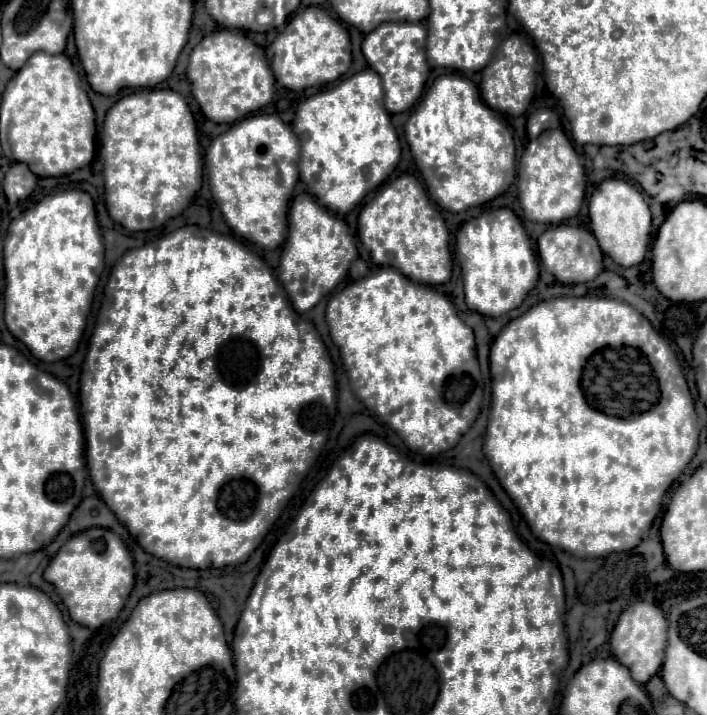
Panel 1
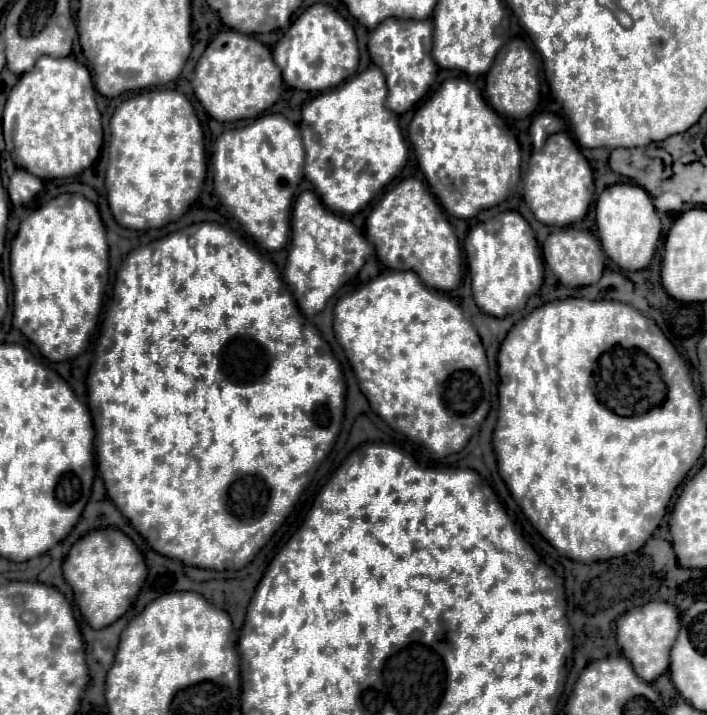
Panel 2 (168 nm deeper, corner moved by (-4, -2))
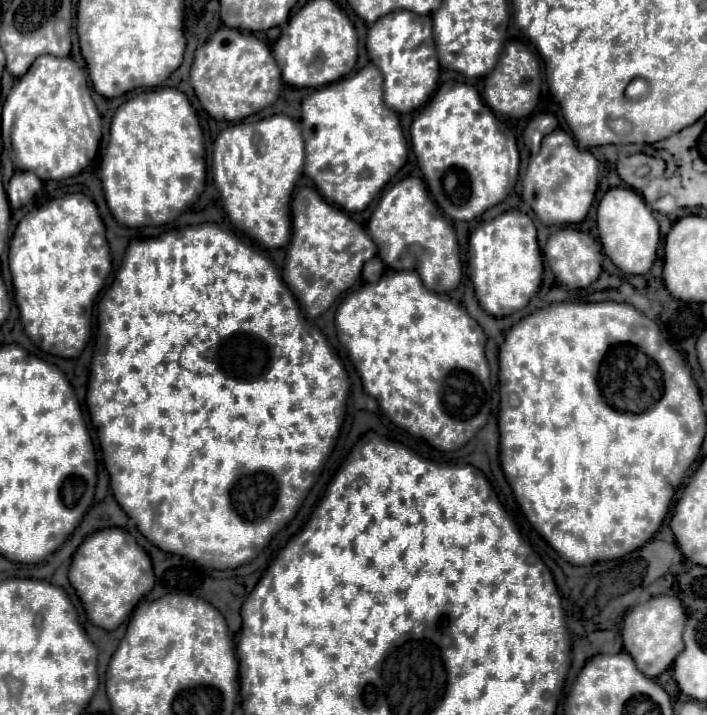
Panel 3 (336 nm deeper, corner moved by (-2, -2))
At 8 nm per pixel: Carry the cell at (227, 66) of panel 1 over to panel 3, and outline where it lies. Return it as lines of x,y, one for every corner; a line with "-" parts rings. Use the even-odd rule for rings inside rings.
220,27
212,39
196,51
190,85
210,117
216,121
240,121
278,99
282,77
272,51
264,41
238,29

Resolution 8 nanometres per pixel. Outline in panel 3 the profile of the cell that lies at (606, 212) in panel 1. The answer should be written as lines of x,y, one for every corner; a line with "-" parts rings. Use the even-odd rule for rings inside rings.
614,187
606,191
606,195
598,203
598,235
604,253
612,259
612,263
624,271
624,273
634,273
642,275
648,273
654,259
656,259
656,249
660,241
660,229
658,223
646,205
644,197
628,187

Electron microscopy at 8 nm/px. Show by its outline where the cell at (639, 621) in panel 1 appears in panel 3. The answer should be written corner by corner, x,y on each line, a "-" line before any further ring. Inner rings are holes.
670,595
652,597
648,603
634,607
624,617
624,625
622,625
624,651
634,657
634,663
638,665
638,669
642,669
642,673
646,673
646,677
658,677
660,673
664,673
678,657
678,653
684,649
682,643
684,621
686,621
686,613
682,603

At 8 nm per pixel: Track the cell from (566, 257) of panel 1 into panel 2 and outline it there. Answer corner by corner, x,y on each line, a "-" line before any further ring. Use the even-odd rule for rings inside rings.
560,229
548,235
544,243
544,261
552,269
552,273
558,277
558,281
566,287
584,287
598,283
604,271
606,255
600,249
600,241
590,231
580,229

